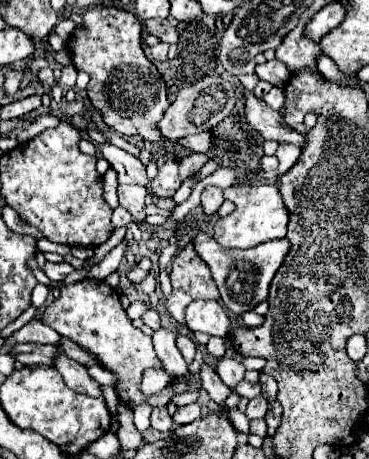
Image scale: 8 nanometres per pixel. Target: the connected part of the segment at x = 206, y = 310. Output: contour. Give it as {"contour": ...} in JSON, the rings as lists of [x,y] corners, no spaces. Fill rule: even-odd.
{"contour":[[[192,301],[186,309],[186,323],[192,331],[226,337],[230,319],[218,301]]]}

